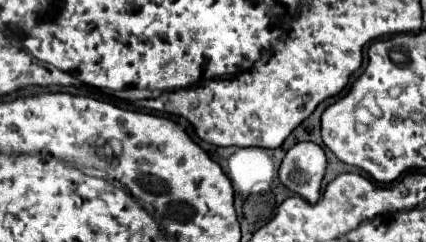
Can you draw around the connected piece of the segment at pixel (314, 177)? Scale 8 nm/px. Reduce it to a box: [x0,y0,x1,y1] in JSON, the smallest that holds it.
[279,142,327,202]

